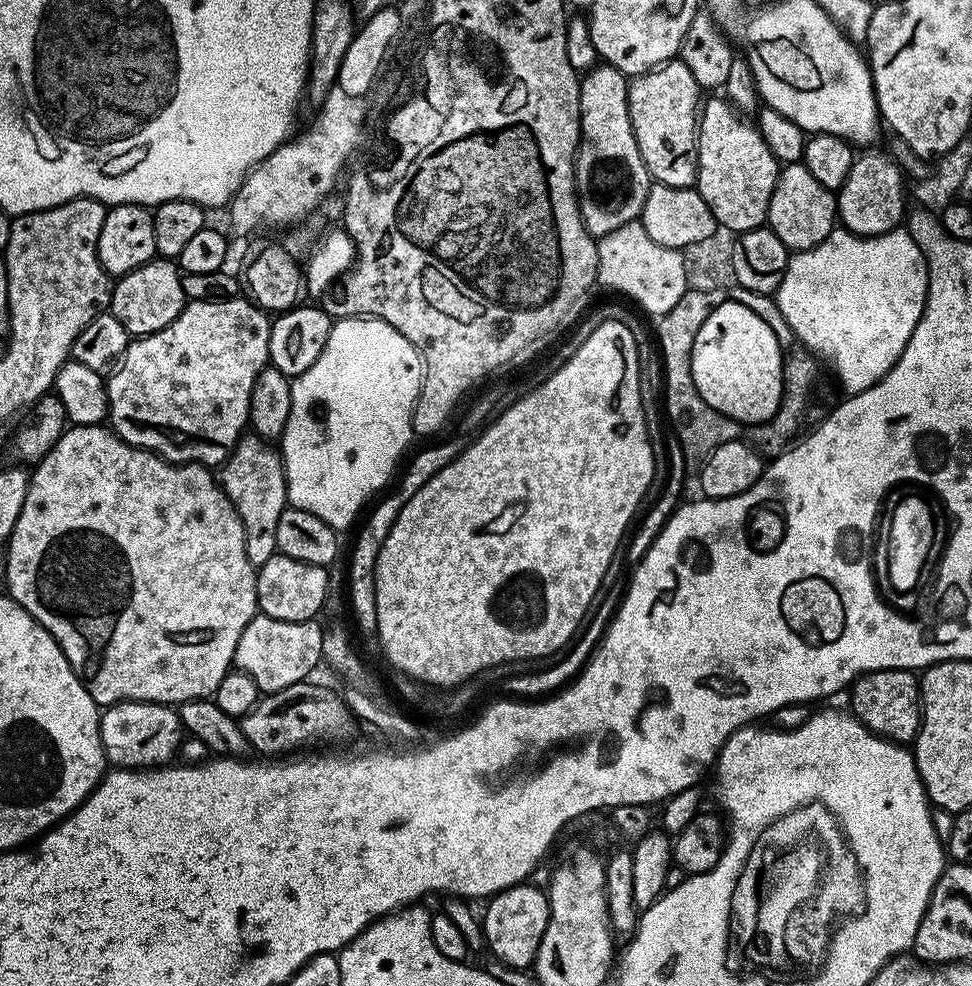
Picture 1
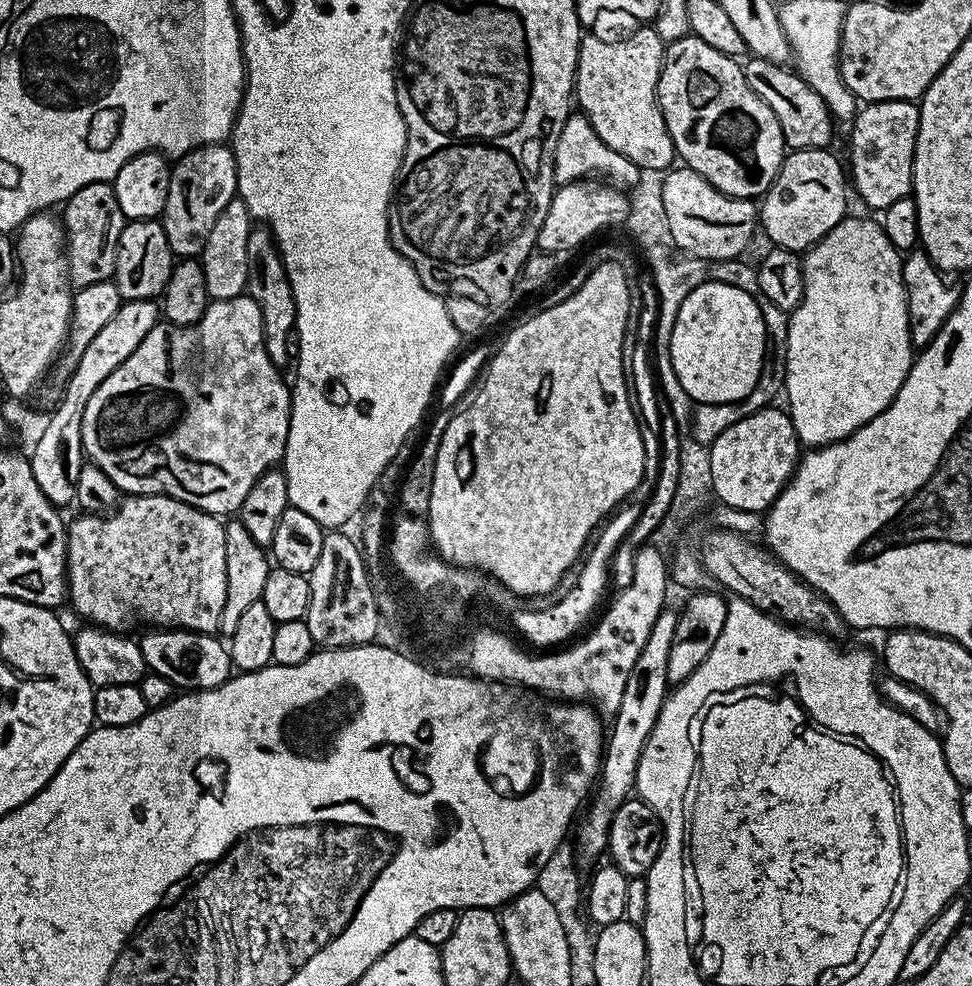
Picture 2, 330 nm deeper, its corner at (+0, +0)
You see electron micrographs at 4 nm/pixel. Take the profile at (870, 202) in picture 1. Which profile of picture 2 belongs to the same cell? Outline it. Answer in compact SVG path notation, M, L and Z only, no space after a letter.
M878 100L868 102L851 121L852 141L848 144L850 184L872 208L883 210L894 206L898 198L912 190L912 159L920 125L919 103L911 100Z

